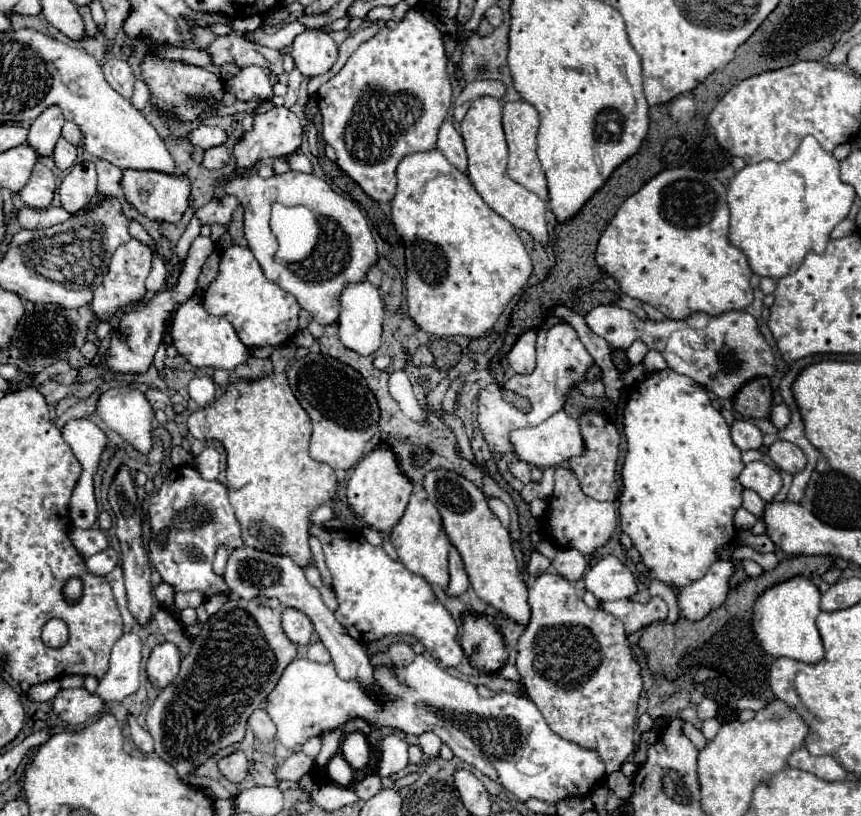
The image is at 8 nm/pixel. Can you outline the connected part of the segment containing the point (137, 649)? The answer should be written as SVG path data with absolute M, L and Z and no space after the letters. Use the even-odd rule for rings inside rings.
M126 632L112 648L110 668L98 682L96 694L104 702L122 702L126 696L134 694L140 684L140 660L142 642L136 632ZM130 642L134 642L134 648Z

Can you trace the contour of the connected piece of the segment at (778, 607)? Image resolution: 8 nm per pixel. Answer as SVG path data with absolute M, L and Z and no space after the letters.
M794 576L768 588L764 594L756 598L752 626L756 638L770 656L774 658L786 656L792 660L814 664L824 658L824 646L816 628L818 614L820 614L820 590L810 578Z

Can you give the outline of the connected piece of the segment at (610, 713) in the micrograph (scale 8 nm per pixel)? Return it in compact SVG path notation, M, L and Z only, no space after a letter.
M540 574L528 590L530 622L518 638L516 668L522 676L528 698L538 706L552 732L582 748L594 750L606 764L606 776L620 770L634 752L634 720L642 692L642 668L632 652L622 620L602 608L588 608L574 586L558 574Z

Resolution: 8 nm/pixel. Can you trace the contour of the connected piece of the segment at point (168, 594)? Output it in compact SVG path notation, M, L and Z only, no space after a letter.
M158 586L156 590L154 590L154 596L156 596L156 600L158 600L158 604L162 606L162 608L166 608L166 606L170 606L172 604L172 600L174 600L174 594L172 594L172 590L168 588L168 586Z

